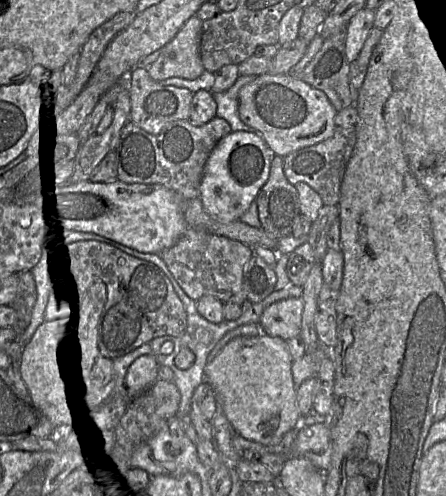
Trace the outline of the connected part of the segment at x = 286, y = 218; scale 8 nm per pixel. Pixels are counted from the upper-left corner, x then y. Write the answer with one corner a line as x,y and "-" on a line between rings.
273,156
268,180
255,200
261,228
277,241
293,235
295,219
301,213
298,191
295,185
291,184
285,176
283,159
280,156

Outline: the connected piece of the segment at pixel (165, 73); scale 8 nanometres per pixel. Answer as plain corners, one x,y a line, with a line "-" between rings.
196,15
191,17
161,49
159,57
148,67
154,81
171,77
193,80
205,71
200,56
203,22

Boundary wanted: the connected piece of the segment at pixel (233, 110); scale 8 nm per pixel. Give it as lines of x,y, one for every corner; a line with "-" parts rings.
239,75
234,85
225,92
212,92
217,103
216,116
225,119
232,131
246,131
261,134
252,127
244,124
239,117
239,90
256,79
256,75

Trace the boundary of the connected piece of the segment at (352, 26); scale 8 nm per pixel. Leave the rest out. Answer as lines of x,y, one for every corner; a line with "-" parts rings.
361,9
347,26
346,55
349,62
354,62
374,26
376,10

